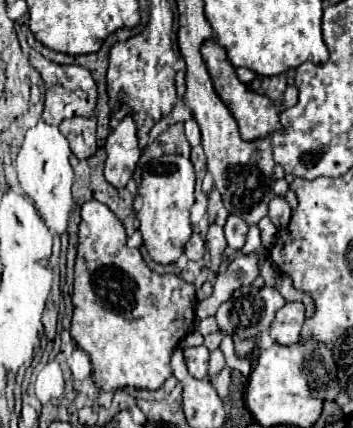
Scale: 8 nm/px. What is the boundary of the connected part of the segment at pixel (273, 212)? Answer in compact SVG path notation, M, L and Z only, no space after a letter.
M276 196L270 200L268 204L268 218L276 224L276 228L284 230L290 222L290 206L286 204L286 200L282 196Z

